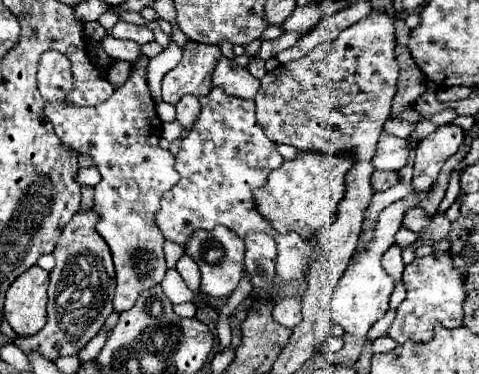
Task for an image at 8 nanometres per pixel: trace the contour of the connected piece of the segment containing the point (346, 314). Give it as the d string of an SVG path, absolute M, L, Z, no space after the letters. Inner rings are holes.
M414 191L414 193L394 201L386 209L382 209L378 213L376 227L372 231L372 239L366 243L366 247L362 251L354 251L354 255L350 257L350 263L348 263L344 275L340 277L338 287L334 291L334 297L330 301L332 321L342 325L344 331L358 335L358 337L366 337L366 331L372 327L372 323L378 321L388 311L388 299L390 299L390 293L394 289L394 279L386 275L386 271L380 265L380 259L386 253L386 249L392 245L392 233L396 233L400 229L404 213L408 209L416 207L424 197L426 197L424 191L422 193Z

